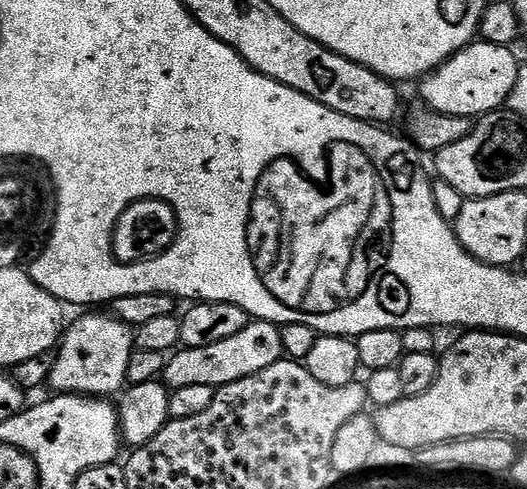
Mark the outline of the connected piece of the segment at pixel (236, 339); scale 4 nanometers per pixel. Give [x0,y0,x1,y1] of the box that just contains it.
[162,320,284,390]

